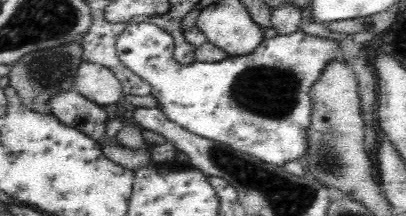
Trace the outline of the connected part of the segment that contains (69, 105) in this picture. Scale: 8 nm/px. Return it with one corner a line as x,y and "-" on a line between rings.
61,91
49,99
51,114
62,124
78,129
96,141
106,138
108,115
102,106
91,102
78,91

